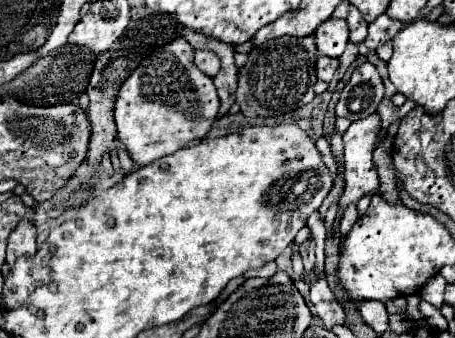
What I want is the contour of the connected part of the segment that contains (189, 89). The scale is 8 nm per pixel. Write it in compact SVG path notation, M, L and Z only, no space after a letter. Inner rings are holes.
M176 38L160 50L152 52L152 56L148 56L148 60L144 60L144 64L140 64L140 68L136 68L136 72L132 72L132 76L124 82L114 104L114 120L118 128L118 138L124 144L126 152L134 160L136 168L144 168L154 160L188 146L194 140L202 140L216 122L218 110L220 100L216 96L212 78L208 78L194 66L192 46L184 38Z

